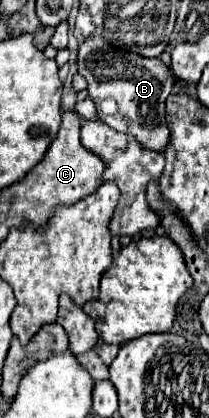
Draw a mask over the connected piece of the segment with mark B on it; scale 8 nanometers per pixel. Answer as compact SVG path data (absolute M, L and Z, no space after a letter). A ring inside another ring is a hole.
M101 37L85 39L79 47L79 73L87 79L89 97L97 105L99 121L107 123L119 133L131 135L141 147L165 151L169 143L169 127L165 121L165 99L173 89L175 75L161 59L145 59L141 55L117 51ZM107 99L107 106L100 106ZM112 102L117 104L113 109Z

